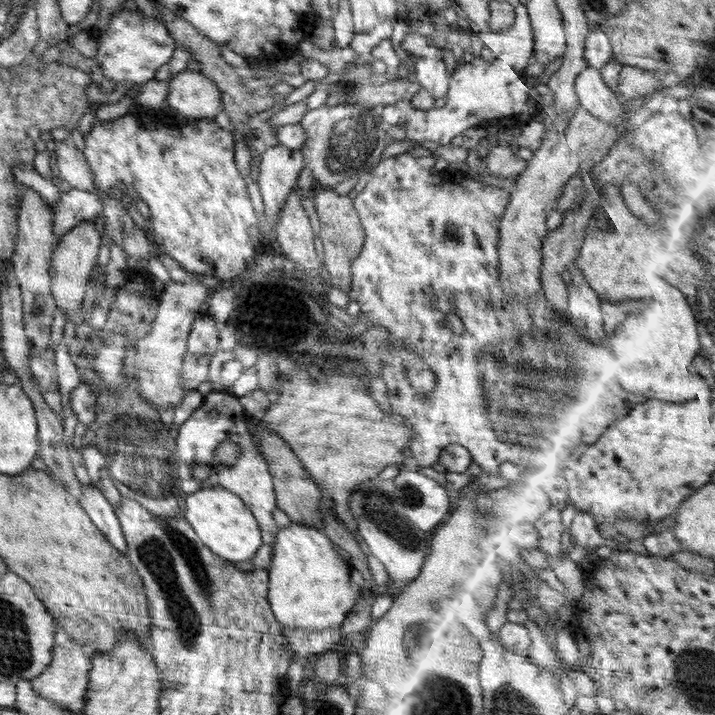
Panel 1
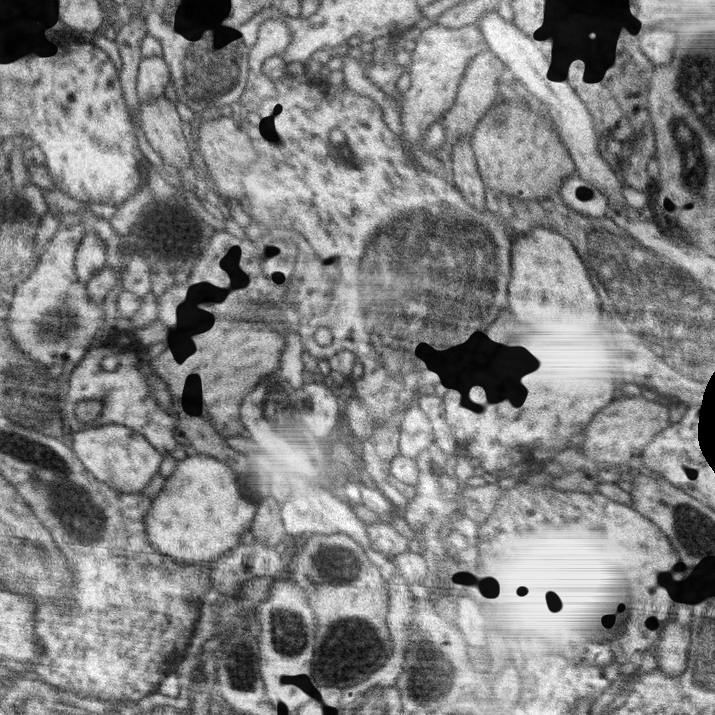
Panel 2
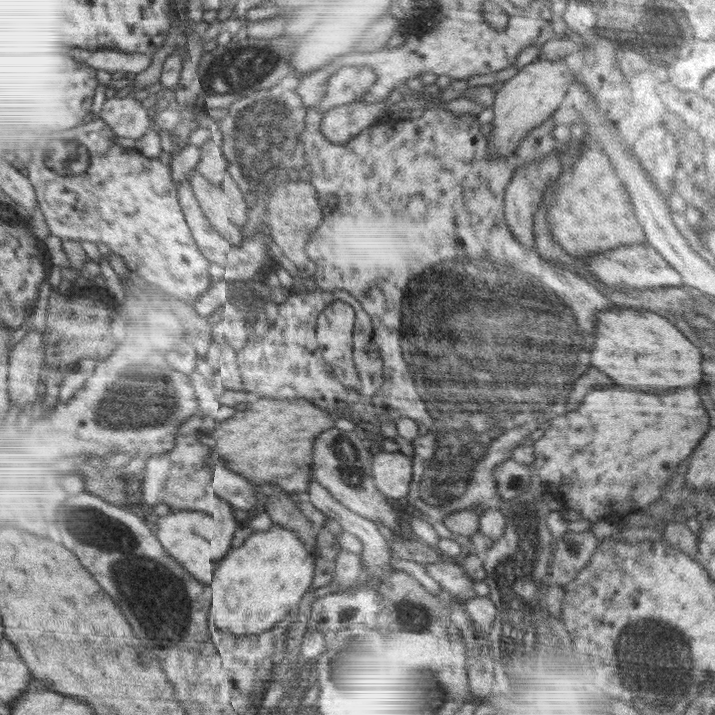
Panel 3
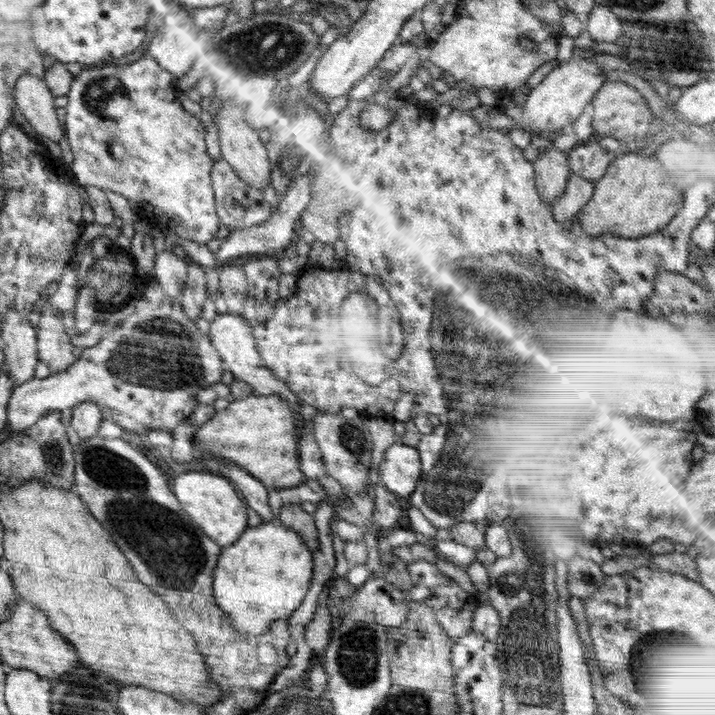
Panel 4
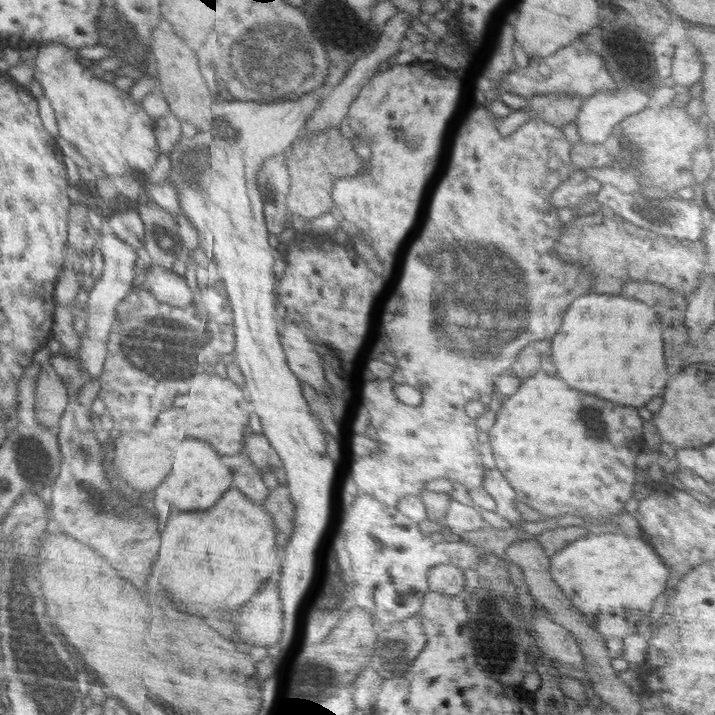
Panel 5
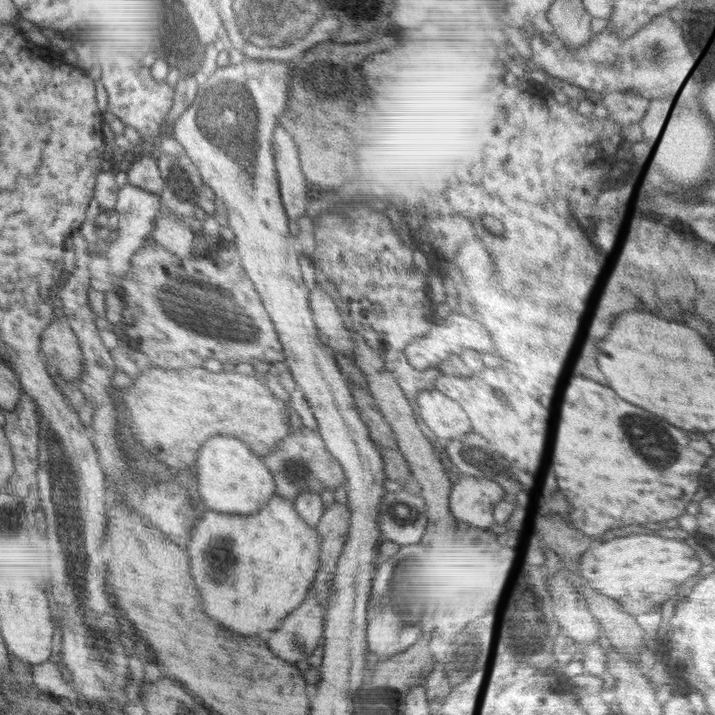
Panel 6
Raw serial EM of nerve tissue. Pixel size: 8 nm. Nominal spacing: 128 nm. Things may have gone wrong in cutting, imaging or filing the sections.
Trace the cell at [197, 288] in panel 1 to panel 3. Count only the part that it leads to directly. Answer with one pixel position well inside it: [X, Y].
[131, 404]

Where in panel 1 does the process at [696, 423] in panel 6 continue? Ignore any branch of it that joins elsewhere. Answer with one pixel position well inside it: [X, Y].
[663, 354]

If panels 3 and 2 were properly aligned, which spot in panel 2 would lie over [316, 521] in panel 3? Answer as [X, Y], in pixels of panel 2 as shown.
[240, 459]

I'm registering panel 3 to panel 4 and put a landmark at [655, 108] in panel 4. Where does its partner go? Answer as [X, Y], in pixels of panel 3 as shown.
[631, 91]

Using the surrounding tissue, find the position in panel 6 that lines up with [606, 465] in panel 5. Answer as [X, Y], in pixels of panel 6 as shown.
[665, 474]

